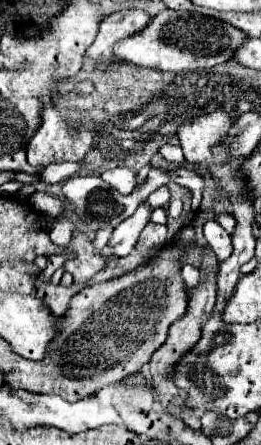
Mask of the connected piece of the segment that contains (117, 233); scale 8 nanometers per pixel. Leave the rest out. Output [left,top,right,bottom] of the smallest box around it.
[109,204,151,256]

